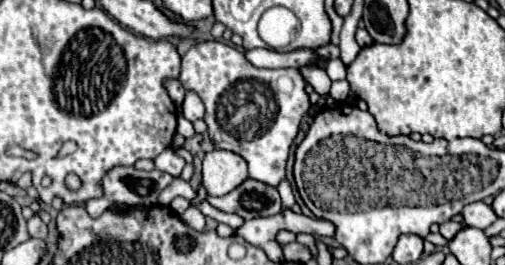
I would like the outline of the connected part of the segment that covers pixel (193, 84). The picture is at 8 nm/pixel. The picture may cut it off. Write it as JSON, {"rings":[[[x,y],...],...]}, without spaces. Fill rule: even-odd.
{"rings":[[[202,41],[192,45],[182,57],[182,71],[178,79],[186,91],[194,91],[206,105],[204,121],[208,123],[212,143],[218,149],[238,153],[248,163],[248,175],[252,179],[276,187],[284,179],[290,145],[294,143],[300,131],[300,121],[310,107],[310,99],[306,93],[308,83],[302,77],[300,69],[258,69],[246,61],[240,49],[222,41]]]}

